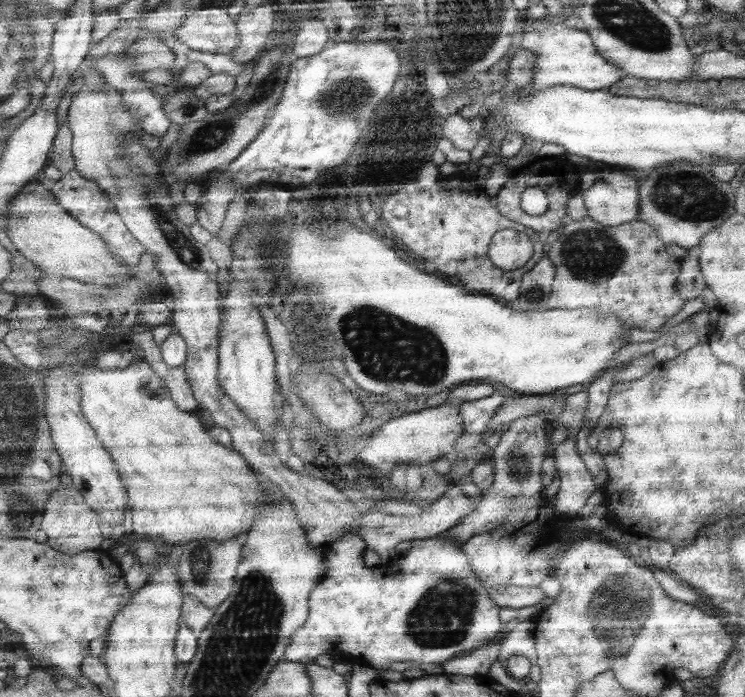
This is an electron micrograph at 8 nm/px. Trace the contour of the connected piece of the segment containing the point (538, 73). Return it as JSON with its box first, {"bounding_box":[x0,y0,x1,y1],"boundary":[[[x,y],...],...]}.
{"bounding_box":[517,20,621,92],"boundary":[[[527,20],[523,34],[519,36],[517,48],[529,50],[535,56],[533,62],[533,78],[531,78],[531,92],[545,92],[547,88],[555,86],[571,86],[575,90],[609,90],[617,82],[621,82],[619,68],[609,64],[603,56],[597,54],[593,40],[587,32],[577,30],[575,26],[565,24],[547,24],[547,20]]]}

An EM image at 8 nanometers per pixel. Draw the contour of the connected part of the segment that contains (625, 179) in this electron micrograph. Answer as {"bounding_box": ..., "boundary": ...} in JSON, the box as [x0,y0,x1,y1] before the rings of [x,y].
{"bounding_box":[583,174,639,226],"boundary":[[[605,174],[589,190],[583,190],[587,218],[601,226],[625,226],[639,214],[639,182],[625,174]]]}

